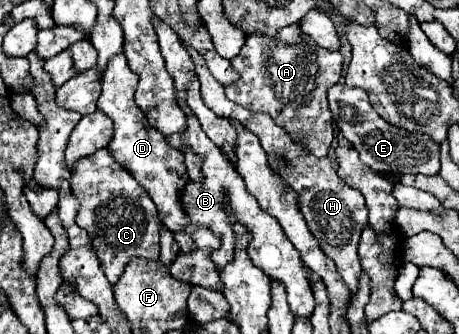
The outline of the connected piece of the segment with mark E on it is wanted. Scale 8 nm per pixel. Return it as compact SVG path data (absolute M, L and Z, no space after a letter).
M336 83L328 91L328 103L338 131L344 139L360 153L360 159L382 175L402 175L402 173L422 173L436 175L440 171L440 145L430 141L430 137L420 133L408 133L384 121L372 107L368 93L364 89L346 89Z

